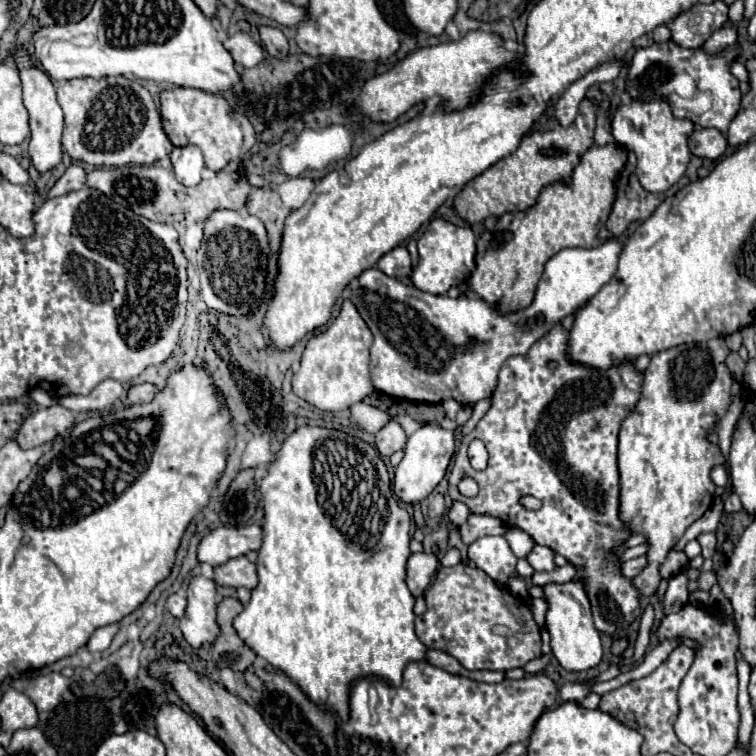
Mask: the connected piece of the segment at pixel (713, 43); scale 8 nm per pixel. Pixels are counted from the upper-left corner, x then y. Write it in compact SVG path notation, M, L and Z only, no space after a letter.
M722 26L720 30L716 30L716 32L706 40L704 50L716 54L716 52L724 50L726 46L730 46L730 44L734 44L734 42L736 42L736 30L734 30L732 26Z

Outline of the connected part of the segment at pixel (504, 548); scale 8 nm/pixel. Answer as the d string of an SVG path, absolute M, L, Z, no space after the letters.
M484 536L468 546L468 558L484 570L498 586L516 572L516 556L504 536Z

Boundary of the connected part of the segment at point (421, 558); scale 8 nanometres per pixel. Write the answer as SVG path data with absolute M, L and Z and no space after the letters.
M420 552L420 554L412 554L408 558L408 566L406 566L406 584L410 588L410 592L418 598L424 594L424 590L428 588L434 572L438 568L438 558L434 554L428 552Z

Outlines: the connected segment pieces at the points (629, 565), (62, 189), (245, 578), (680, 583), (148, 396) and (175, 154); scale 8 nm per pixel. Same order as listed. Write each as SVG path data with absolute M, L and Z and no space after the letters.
M644 556L626 560L624 564L620 564L620 574L626 576L626 578L632 578L632 576L636 576L636 574L644 568L644 564L646 564L646 558L644 558Z
M72 164L64 176L50 188L48 198L56 198L62 194L68 194L72 190L80 190L86 184L86 170L80 164Z
M246 556L230 560L228 564L214 568L214 582L220 586L232 586L232 588L244 586L252 590L258 584L256 564L250 562Z
M684 572L670 578L668 590L666 590L666 596L664 596L664 614L678 612L688 602L686 586L688 586L688 580L686 580Z
M136 384L136 386L128 388L124 404L132 406L132 404L138 404L138 402L148 402L148 400L152 400L154 394L156 394L156 388L152 384Z
M182 146L174 148L170 154L172 166L176 180L182 182L184 186L196 186L202 180L202 170L204 170L204 158L200 148L196 146Z

